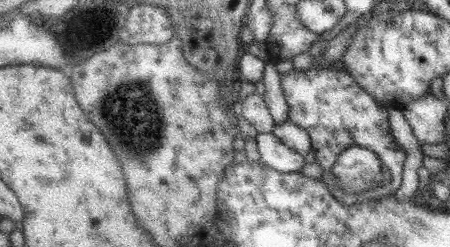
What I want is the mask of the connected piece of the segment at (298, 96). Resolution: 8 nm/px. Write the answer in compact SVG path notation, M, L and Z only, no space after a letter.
M321 66L306 70L293 69L281 74L281 86L286 103L289 105L288 119L309 133L312 151L316 157L316 162L321 165L323 171L321 179L326 184L326 187L336 185L332 175L333 165L337 162L338 156L345 149L352 146L370 148L379 157L379 160L388 167L392 176L389 183L385 183L382 187L376 187L376 191L369 189L368 193L366 193L368 197L364 197L364 201L392 195L402 185L403 167L407 153L394 135L391 134L387 109L376 101L375 97L364 91L346 69L336 70L333 67L324 68Z

